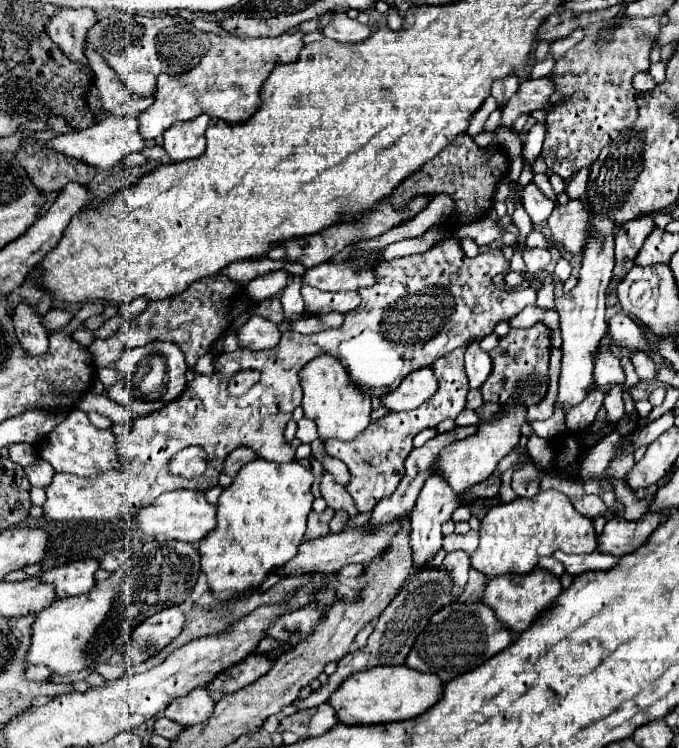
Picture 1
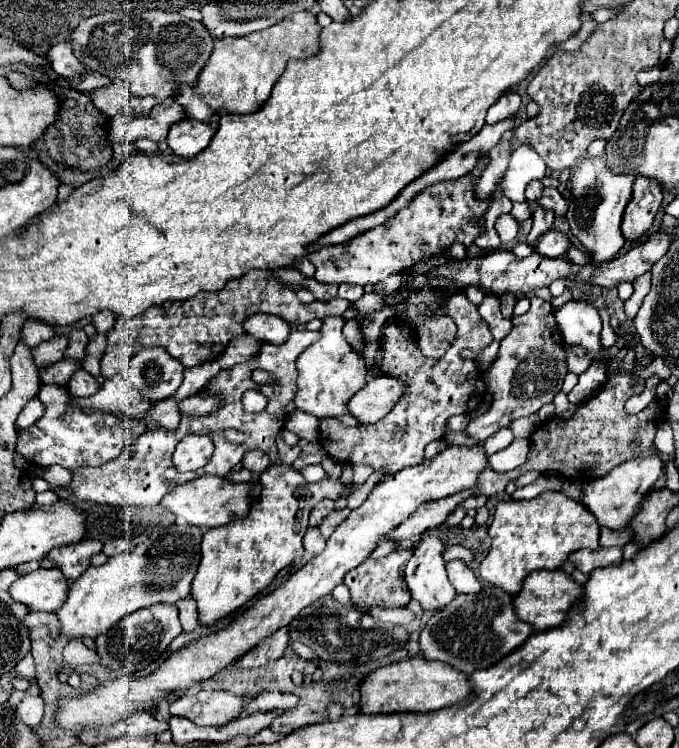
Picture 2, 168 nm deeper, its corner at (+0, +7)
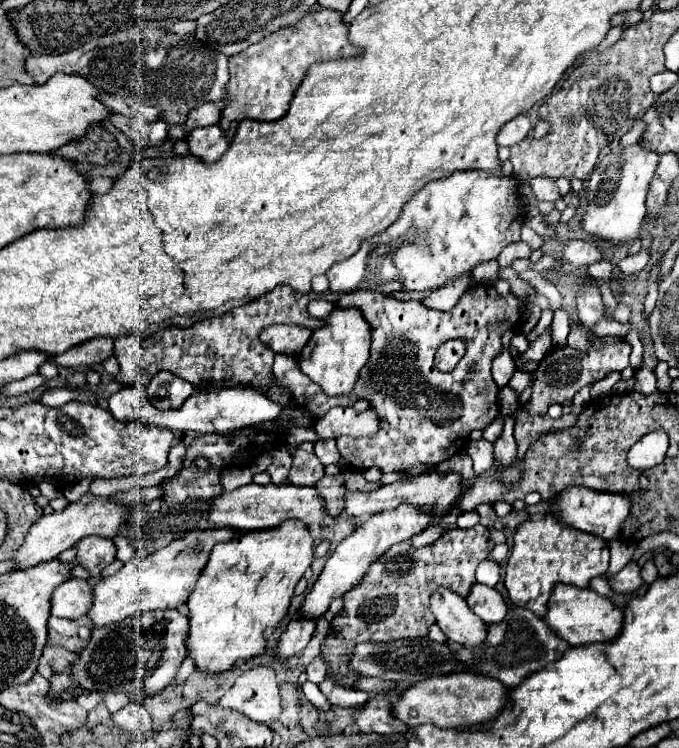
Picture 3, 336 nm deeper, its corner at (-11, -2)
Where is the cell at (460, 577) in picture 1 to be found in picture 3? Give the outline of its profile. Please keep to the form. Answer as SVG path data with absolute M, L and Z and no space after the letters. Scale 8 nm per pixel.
M474 583L470 587L466 603L484 623L498 623L506 615L506 603L502 595L494 587L482 583Z

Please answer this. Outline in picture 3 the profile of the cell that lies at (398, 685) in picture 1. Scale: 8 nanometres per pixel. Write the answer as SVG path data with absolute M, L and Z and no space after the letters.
M460 671L448 675L434 675L404 689L396 701L396 707L392 707L392 717L400 719L408 727L418 727L424 723L446 729L470 727L486 723L486 719L496 719L504 703L508 703L508 687L504 687L500 681L486 675Z

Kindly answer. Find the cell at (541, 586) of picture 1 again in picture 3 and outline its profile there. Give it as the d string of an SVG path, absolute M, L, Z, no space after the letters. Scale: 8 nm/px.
M558 583L554 585L548 599L548 613L544 621L560 639L564 639L572 647L578 647L614 639L622 627L622 609L616 607L608 597L602 597L590 589Z

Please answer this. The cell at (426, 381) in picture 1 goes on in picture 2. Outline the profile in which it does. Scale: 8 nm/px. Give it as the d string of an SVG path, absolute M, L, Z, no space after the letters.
M391 376L369 378L367 386L359 390L349 402L349 414L361 424L373 424L381 420L403 394L405 384Z

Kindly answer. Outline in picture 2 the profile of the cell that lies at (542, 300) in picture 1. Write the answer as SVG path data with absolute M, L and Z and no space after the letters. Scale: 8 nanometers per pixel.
M531 298L531 308L527 314L513 318L511 334L501 340L499 358L485 372L487 390L493 392L495 400L483 416L477 416L467 426L467 434L485 440L501 428L507 428L513 420L535 414L543 404L551 402L567 376L567 354L563 346L561 332L557 330L551 302L541 298Z

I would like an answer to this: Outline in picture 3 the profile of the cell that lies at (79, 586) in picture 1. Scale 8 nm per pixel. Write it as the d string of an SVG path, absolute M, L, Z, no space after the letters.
M84 537L76 543L76 561L90 573L90 577L100 577L100 571L110 565L116 557L116 547L112 539Z

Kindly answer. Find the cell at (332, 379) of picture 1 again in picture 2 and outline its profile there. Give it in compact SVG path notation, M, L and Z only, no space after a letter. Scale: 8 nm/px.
M341 316L325 318L319 330L321 338L309 348L305 348L297 358L297 372L299 372L297 394L295 394L297 410L309 412L317 418L347 414L349 398L367 384L367 368L363 356L361 352L353 350L351 344L343 338L343 326L345 318Z

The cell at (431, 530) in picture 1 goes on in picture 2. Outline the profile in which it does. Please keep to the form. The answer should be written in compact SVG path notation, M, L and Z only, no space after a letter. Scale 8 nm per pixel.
M425 532L421 536L419 548L413 552L405 568L405 580L411 590L411 596L421 604L423 610L441 610L457 594L447 580L441 550L441 540Z

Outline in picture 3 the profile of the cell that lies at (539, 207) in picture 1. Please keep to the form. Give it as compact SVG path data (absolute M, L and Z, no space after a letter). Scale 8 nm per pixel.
M534 177L534 179L530 179L530 187L532 187L534 197L538 201L556 201L556 199L560 199L560 191L554 185L554 179Z

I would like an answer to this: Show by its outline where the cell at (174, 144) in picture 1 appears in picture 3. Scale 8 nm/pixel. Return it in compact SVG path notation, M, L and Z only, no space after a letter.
M218 125L212 127L198 127L186 135L190 155L202 159L204 163L216 163L230 147L228 139L224 137Z

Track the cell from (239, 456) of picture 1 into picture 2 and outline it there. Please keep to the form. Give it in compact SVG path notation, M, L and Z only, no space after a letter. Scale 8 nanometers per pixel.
M251 450L243 456L243 468L251 470L257 476L269 466L271 466L271 458L267 454L261 454L261 450Z

